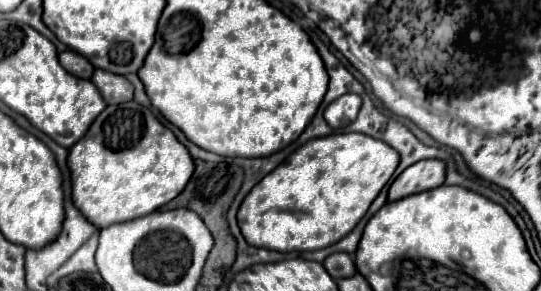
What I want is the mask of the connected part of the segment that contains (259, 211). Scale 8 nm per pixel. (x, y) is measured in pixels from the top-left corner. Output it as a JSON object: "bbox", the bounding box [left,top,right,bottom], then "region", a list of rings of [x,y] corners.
{"bbox":[237,134,399,252],"region":[[[331,134],[297,148],[243,200],[237,222],[251,246],[277,252],[327,248],[345,238],[367,214],[399,166],[399,154],[367,134]]]}

